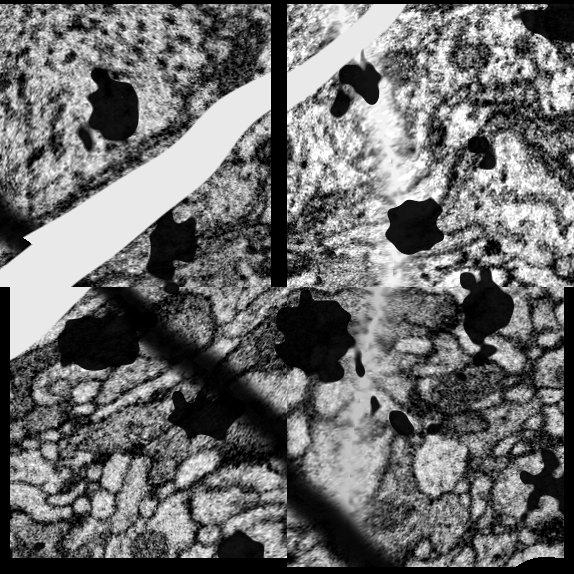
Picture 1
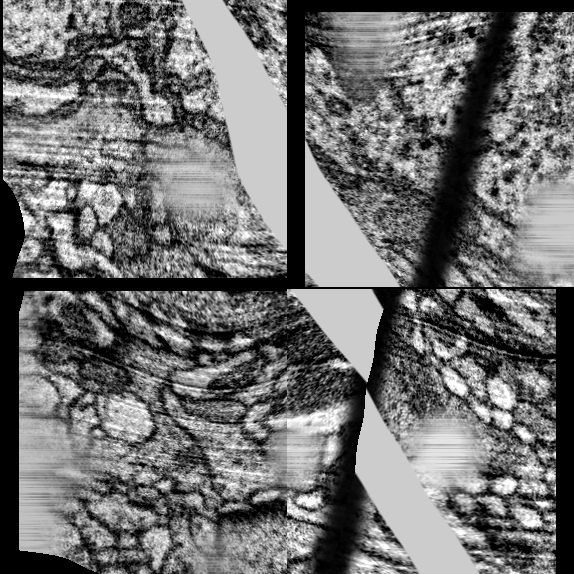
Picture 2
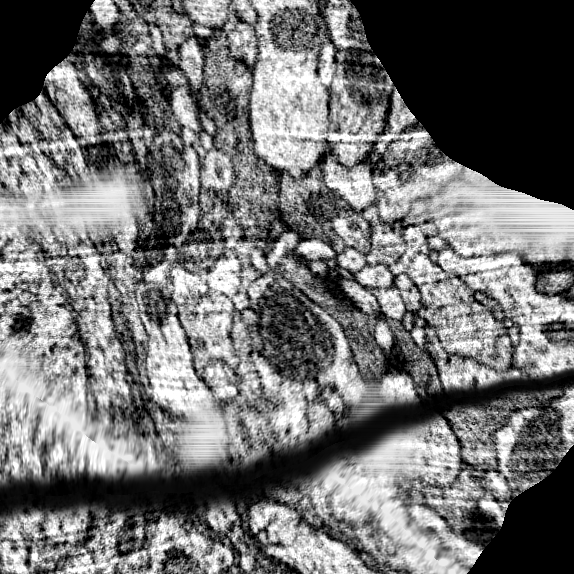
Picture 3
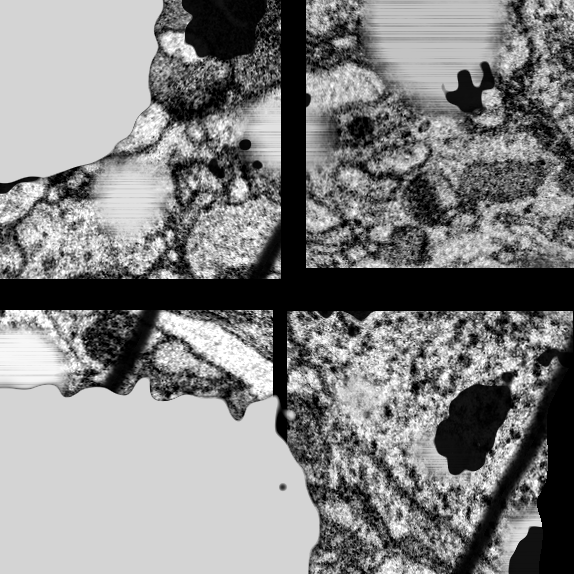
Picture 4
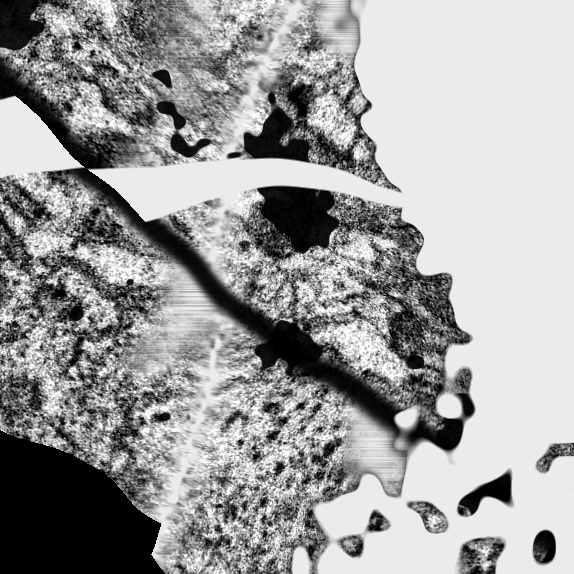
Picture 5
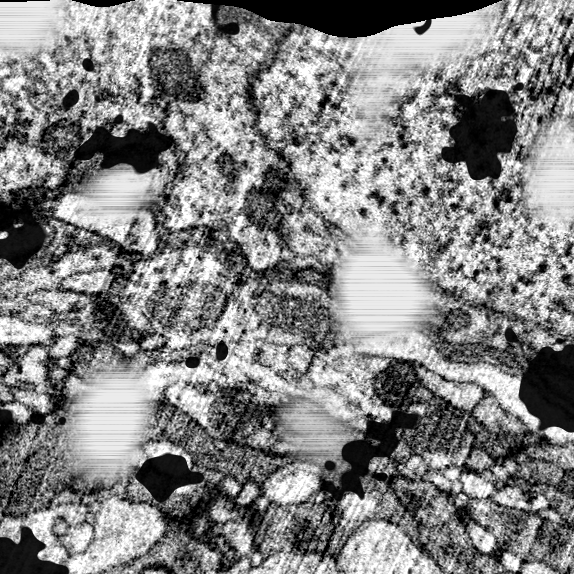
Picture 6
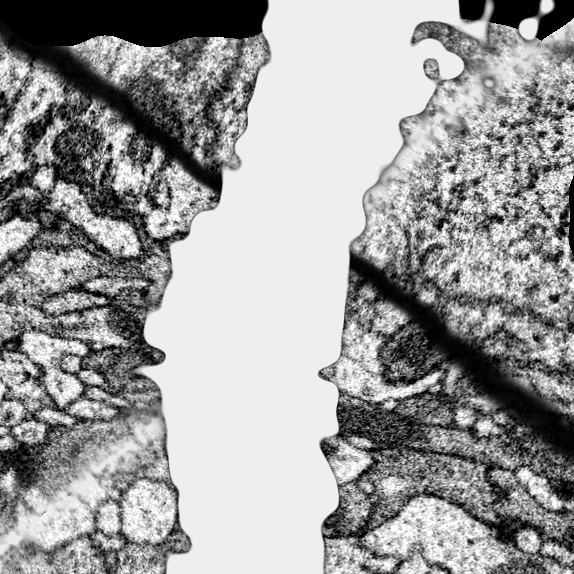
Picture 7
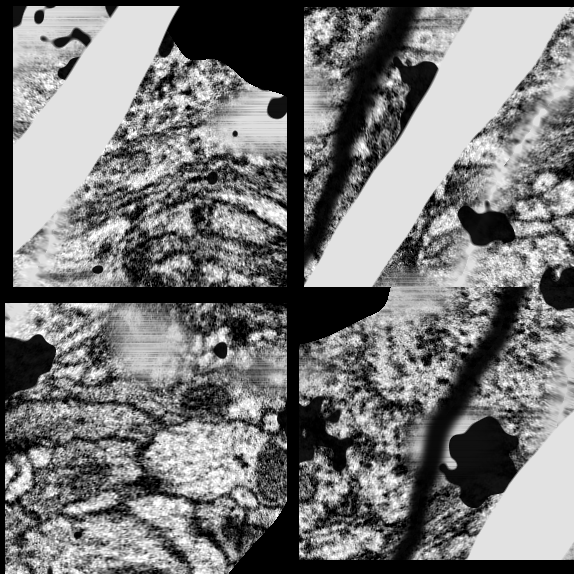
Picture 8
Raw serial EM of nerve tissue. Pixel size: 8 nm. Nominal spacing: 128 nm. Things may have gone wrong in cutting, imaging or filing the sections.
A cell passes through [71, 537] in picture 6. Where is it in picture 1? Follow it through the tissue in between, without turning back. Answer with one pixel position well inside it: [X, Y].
[480, 490]

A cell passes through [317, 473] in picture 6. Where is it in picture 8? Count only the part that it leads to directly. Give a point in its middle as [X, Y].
[569, 195]

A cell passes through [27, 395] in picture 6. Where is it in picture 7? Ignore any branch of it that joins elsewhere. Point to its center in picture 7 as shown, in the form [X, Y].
[83, 408]

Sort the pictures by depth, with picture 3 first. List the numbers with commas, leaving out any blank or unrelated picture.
3, 8, 5, 4, 6, 7, 2, 1

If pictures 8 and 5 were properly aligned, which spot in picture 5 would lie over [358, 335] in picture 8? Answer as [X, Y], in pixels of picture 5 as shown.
[123, 459]

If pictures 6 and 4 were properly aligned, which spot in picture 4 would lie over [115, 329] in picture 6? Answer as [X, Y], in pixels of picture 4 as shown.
[424, 214]

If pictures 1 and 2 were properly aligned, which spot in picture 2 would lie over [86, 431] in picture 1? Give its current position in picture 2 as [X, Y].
[503, 439]

